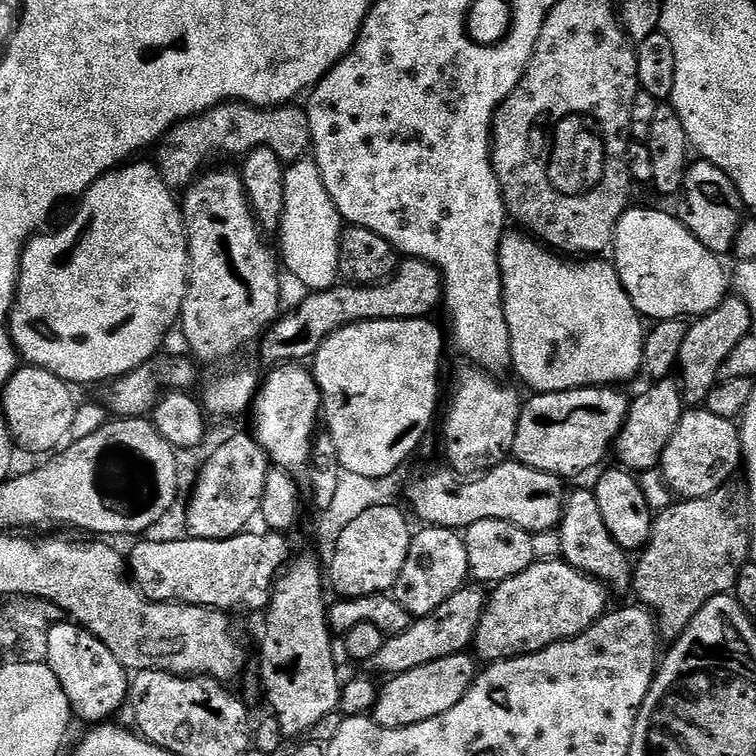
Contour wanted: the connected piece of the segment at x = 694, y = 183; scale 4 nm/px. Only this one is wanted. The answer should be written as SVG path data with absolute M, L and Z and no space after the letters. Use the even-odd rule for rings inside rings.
M696 158L684 169L684 180L678 189L679 196L680 205L674 208L674 212L690 230L690 234L694 234L694 238L698 238L698 242L702 242L702 246L711 252L731 253L733 238L742 219L742 201L734 182L730 182L723 170L709 160Z

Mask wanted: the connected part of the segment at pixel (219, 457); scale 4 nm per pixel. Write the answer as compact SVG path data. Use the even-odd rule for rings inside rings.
M244 432L222 441L201 466L200 477L188 500L188 513L184 516L188 536L207 540L230 538L245 531L251 525L248 523L257 519L270 461L256 437Z

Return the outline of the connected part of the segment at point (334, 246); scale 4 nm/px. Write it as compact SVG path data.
M299 158L291 161L284 174L284 186L284 213L278 233L283 267L304 282L309 290L331 288L337 283L340 270L338 250L342 221L340 211L334 206L322 182L322 174L315 159Z

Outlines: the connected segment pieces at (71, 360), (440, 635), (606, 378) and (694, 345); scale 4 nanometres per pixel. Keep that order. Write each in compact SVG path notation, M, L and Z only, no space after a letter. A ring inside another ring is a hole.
M128 162L123 166L117 166L112 169L111 172L105 172L104 175L97 178L97 180L91 184L86 191L84 191L83 196L79 197L78 203L80 204L76 208L76 213L72 216L72 221L69 222L65 228L60 228L57 232L52 232L49 236L43 236L43 234L37 234L28 243L25 244L23 252L20 254L20 274L16 282L16 293L15 299L12 301L12 311L9 312L6 321L6 327L12 334L12 341L16 343L17 353L29 365L36 365L38 367L45 368L50 371L51 374L56 374L58 378L65 380L68 384L72 386L77 386L77 384L96 384L99 380L104 380L103 382L111 382L118 376L125 376L130 370L134 370L138 366L147 364L149 360L153 359L161 351L160 343L164 340L164 335L171 330L172 324L174 325L179 321L180 311L184 305L184 299L188 293L188 234L184 230L184 214L181 205L178 203L174 197L173 189L169 188L168 184L160 177L160 169L156 167L155 163L148 162L148 164L132 164L136 162Z
M465 586L426 616L413 619L411 626L402 630L402 634L387 637L384 645L372 657L370 664L383 674L395 674L412 670L414 666L424 666L426 662L438 662L438 658L453 656L467 649L473 641L480 615L484 612L486 592L483 587Z
M505 231L500 238L500 277L504 287L504 313L506 314L506 326L510 330L510 350L512 351L513 373L520 375L524 384L532 387L533 393L542 392L564 392L568 388L595 388L597 386L620 386L623 380L631 378L635 372L639 373L644 367L642 362L642 350L644 349L644 337L646 335L646 324L642 319L632 300L626 294L622 286L620 276L616 272L615 263L604 261L604 258L565 258L557 254L553 249L537 242L531 235L523 231Z
M739 294L729 295L713 312L693 319L682 342L678 363L678 380L682 385L685 401L692 406L703 405L710 390L718 383L720 367L743 336L753 331L754 314Z

